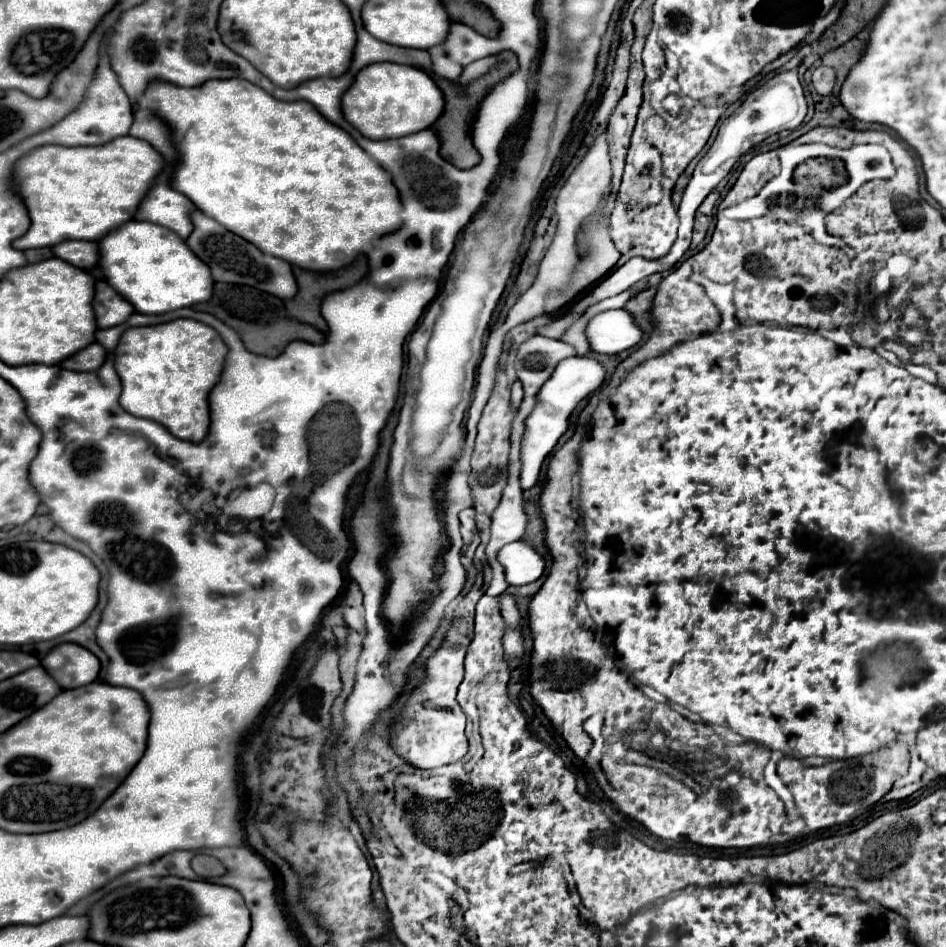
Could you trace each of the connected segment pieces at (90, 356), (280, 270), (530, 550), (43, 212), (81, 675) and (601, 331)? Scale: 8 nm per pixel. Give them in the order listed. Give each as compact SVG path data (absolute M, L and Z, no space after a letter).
M92 343L84 351L78 351L76 355L60 363L60 367L70 371L98 371L104 365L104 361L106 361L106 349L100 343Z
M194 211L192 221L194 221L194 231L186 239L186 243L188 243L188 247L192 247L192 251L196 255L200 255L200 259L204 259L204 263L208 263L216 281L248 285L248 287L266 291L270 295L276 295L280 299L292 299L298 293L296 279L294 279L292 267L288 263L262 253L258 247L254 247L246 239L230 233L218 221L206 217L202 211Z
M524 541L508 543L500 549L498 561L506 569L506 581L510 585L526 585L542 577L546 569L546 559L532 545Z
M120 137L108 143L108 147L62 147L62 145L44 145L36 151L30 151L16 163L16 183L20 195L28 207L32 225L24 237L12 245L20 251L54 247L68 239L100 241L120 225L134 219L138 205L150 193L154 179L164 169L162 155L150 145L136 137Z
M76 643L56 645L44 659L42 667L60 683L64 689L74 689L96 681L100 673L100 661L88 649Z
M626 309L604 311L588 323L588 339L592 339L592 351L616 355L636 347L642 339L642 329Z

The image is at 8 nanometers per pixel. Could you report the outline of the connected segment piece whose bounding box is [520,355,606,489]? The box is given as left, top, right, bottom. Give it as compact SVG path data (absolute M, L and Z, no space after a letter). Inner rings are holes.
M576 355L558 363L548 383L544 383L544 387L540 389L540 399L536 403L536 409L526 419L526 433L522 439L522 473L520 473L520 483L524 489L532 489L538 483L544 459L556 447L558 439L566 433L570 425L570 415L574 413L574 409L584 397L600 389L604 379L606 379L606 369L592 357Z

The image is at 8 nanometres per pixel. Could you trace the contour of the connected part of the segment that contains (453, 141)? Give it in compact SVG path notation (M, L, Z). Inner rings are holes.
M500 53L500 63L498 63L488 75L484 75L484 77L480 77L480 79L468 83L466 87L458 87L458 83L452 83L452 81L446 81L446 79L440 79L440 77L432 75L434 81L438 83L438 87L442 89L444 99L446 99L446 113L444 113L444 115L436 121L436 125L434 125L434 129L438 131L440 141L442 141L440 155L442 155L446 161L454 163L458 169L470 169L470 167L474 167L474 165L480 163L480 153L476 151L476 147L474 147L474 143L472 143L472 139L470 139L472 119L476 117L478 105L480 105L482 99L488 95L488 91L494 89L498 83L502 83L508 75L516 73L516 71L518 71L518 59L516 59L516 55L514 55L514 53ZM444 141L446 141L446 145L444 145ZM444 147L446 147L446 151L444 151Z

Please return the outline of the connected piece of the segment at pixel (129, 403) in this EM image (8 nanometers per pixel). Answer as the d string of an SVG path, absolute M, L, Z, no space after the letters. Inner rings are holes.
M194 319L132 327L122 333L114 355L116 371L122 379L120 405L128 413L152 419L190 443L200 443L208 435L208 395L220 379L228 355L226 343L212 327Z

